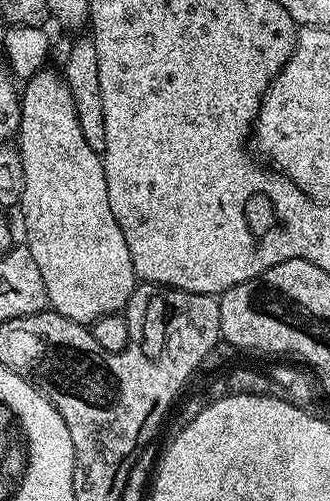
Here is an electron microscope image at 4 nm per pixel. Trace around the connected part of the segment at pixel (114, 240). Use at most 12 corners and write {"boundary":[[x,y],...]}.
{"boundary":[[65,79],[20,92],[24,246],[83,326],[136,287]]}

